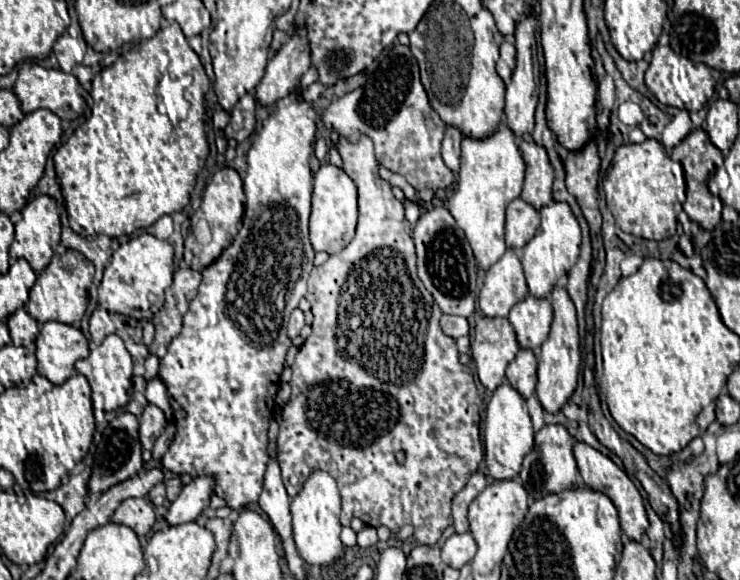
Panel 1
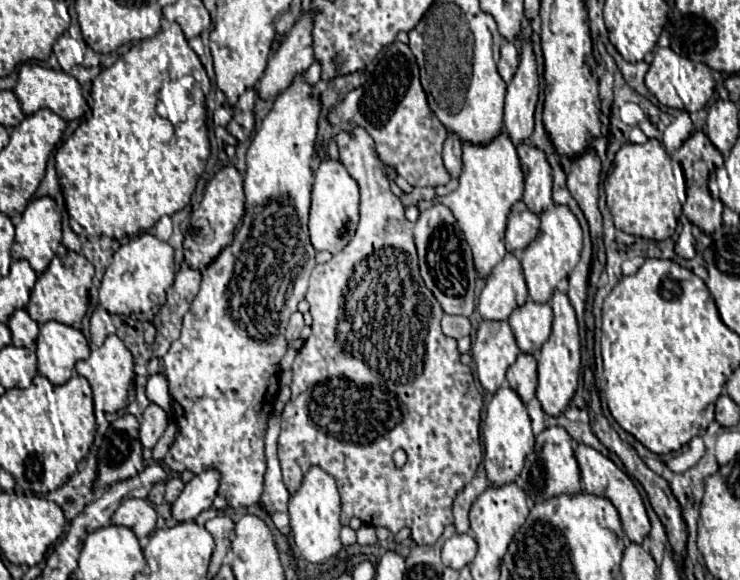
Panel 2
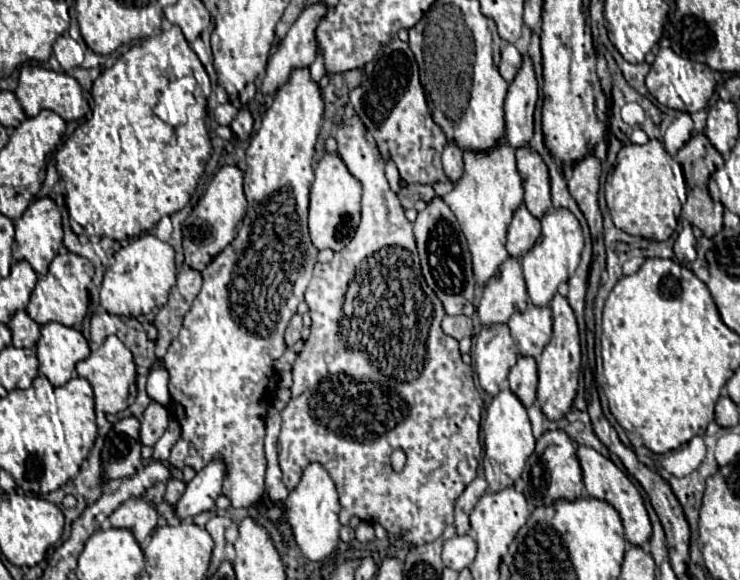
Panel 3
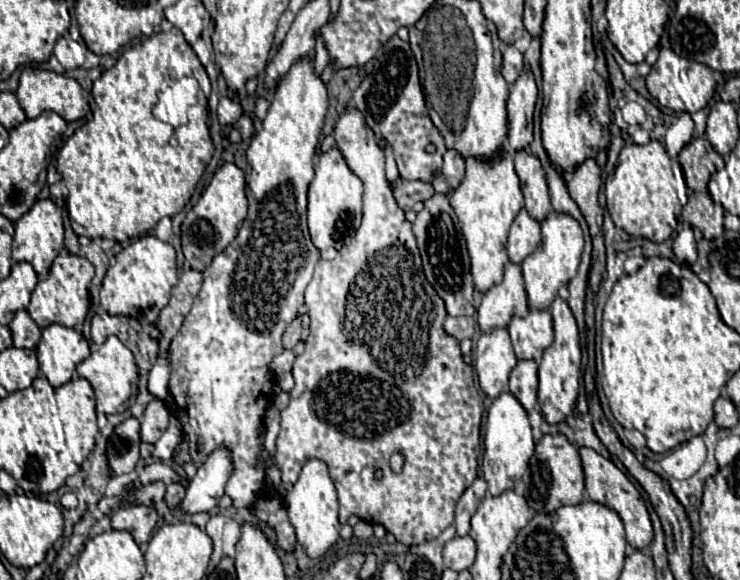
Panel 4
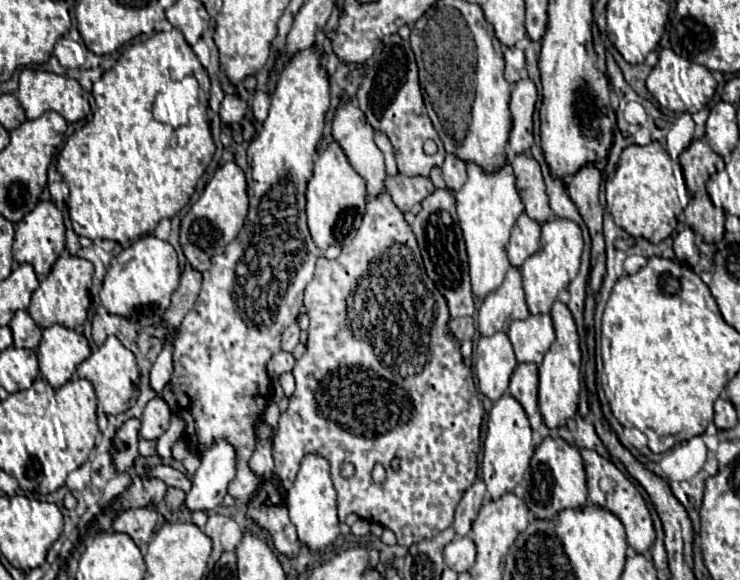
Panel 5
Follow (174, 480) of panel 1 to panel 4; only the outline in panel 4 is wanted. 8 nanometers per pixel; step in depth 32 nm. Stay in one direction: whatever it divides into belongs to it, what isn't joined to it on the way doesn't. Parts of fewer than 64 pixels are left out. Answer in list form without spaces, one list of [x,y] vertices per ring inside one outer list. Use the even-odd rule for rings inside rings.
[[[172,482],[172,484],[168,486],[168,490],[166,490],[166,496],[164,496],[166,504],[168,504],[170,508],[176,508],[176,506],[180,504],[180,500],[184,498],[184,492],[186,492],[186,488],[184,488],[182,484]]]

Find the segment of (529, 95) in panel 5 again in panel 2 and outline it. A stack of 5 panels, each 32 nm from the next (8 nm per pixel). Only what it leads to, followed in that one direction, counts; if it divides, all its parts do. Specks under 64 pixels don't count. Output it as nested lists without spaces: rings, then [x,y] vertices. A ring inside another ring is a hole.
[[[522,22],[520,34],[518,34],[518,52],[520,52],[520,64],[518,70],[508,84],[506,90],[506,106],[504,106],[504,126],[508,134],[512,136],[512,142],[518,144],[520,140],[526,140],[534,130],[534,108],[538,102],[538,66],[534,58],[534,44],[532,44],[532,24]]]

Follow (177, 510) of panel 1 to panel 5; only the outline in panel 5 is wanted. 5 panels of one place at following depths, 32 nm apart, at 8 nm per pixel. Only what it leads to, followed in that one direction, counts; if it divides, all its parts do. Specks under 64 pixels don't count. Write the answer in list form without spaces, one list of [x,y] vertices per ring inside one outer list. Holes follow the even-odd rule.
[[[220,440],[202,454],[200,468],[192,476],[192,488],[186,494],[184,506],[190,512],[214,510],[226,496],[226,486],[234,474],[236,474],[234,448],[226,440]]]

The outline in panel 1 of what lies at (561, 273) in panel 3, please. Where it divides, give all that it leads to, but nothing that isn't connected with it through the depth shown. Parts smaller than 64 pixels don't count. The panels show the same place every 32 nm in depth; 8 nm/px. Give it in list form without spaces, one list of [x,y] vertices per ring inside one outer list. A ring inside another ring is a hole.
[[[554,200],[540,208],[540,226],[538,226],[536,234],[524,246],[522,258],[520,258],[522,266],[524,266],[528,290],[534,296],[548,296],[550,290],[554,288],[558,276],[562,272],[568,272],[574,266],[574,262],[578,260],[580,242],[582,242],[582,236],[580,236],[578,220],[566,202]]]

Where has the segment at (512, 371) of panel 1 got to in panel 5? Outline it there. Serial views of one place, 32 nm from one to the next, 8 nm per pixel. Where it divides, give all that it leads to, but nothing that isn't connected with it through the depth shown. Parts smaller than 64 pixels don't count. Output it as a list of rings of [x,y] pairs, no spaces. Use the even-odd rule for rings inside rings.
[[[520,362],[510,378],[510,394],[522,404],[526,414],[538,410],[538,366],[534,362]]]

